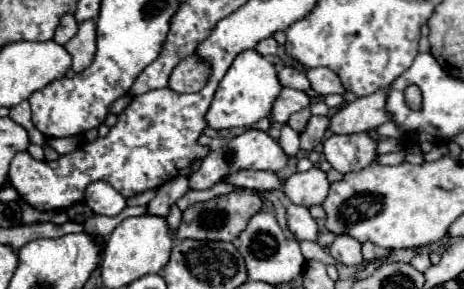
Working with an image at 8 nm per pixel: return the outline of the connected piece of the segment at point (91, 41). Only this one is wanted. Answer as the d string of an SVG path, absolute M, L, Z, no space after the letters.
M84 21L78 25L78 33L64 45L64 49L72 55L72 71L84 71L96 53L96 23Z

